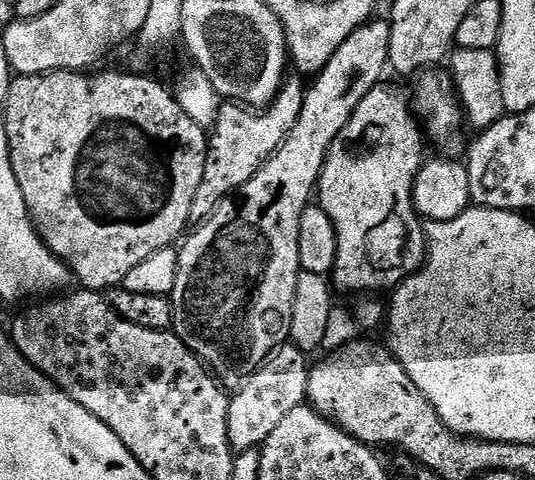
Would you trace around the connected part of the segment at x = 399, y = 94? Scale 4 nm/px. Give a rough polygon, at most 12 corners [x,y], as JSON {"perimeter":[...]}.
{"perimeter":[[409,91],[366,92],[315,197],[337,291],[392,292],[429,240]]}

